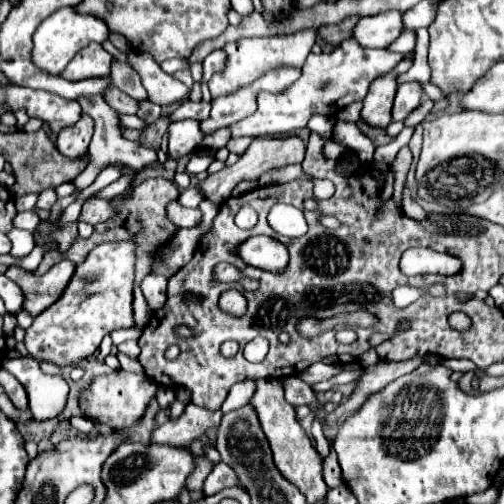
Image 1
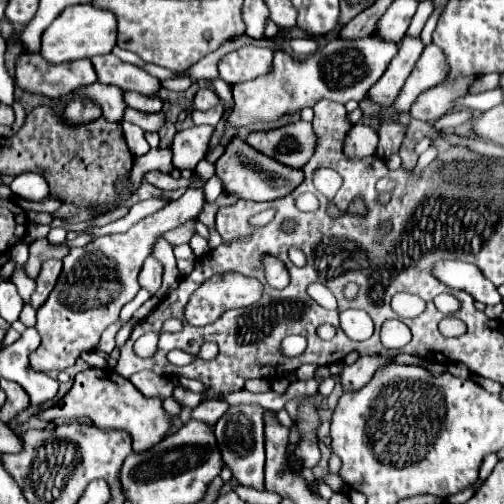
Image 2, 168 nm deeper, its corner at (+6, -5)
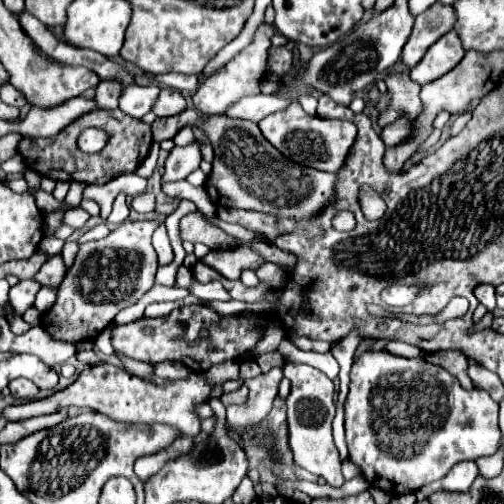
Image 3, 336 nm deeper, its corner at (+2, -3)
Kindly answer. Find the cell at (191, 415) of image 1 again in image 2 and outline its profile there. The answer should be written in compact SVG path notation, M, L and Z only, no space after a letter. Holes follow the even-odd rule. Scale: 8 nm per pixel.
M207 400L207 402L203 402L203 404L199 404L199 406L195 408L193 418L195 418L195 420L203 420L203 422L207 422L207 424L215 424L217 418L219 418L227 408L229 408L229 404L223 402L223 400Z

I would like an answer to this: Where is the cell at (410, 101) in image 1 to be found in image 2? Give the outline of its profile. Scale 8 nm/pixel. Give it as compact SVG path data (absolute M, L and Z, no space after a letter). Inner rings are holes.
M429 44L423 50L423 54L417 60L411 76L407 78L403 90L399 92L399 96L395 100L397 110L407 112L421 92L425 92L427 88L433 88L433 86L441 84L445 78L447 78L445 54L435 44Z

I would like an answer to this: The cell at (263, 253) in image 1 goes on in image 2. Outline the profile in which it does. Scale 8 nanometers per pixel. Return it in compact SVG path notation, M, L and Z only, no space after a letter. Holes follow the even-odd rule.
M263 256L263 264L265 264L267 282L273 288L285 288L289 284L287 268L285 268L285 264L279 258L275 258L275 256Z

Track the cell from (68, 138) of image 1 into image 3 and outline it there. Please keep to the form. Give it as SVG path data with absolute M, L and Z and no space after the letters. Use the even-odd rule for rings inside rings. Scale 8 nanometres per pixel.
M99 82L99 86L95 88L93 100L97 102L99 108L113 110L113 108L117 108L117 100L119 100L121 88L123 86L117 86L117 82Z

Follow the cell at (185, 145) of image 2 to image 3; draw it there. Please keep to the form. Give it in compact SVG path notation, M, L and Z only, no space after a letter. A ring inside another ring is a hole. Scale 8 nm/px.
M195 140L187 146L175 146L167 160L165 160L165 174L163 182L173 182L173 180L185 180L187 174L197 170L201 164L201 142Z

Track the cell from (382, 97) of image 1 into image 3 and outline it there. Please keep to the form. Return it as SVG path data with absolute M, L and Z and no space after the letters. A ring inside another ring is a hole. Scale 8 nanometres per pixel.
M433 4L429 10L419 14L415 18L411 36L409 36L407 44L403 46L401 62L407 68L417 66L417 62L421 62L421 58L425 56L429 46L433 46L443 34L447 34L453 28L453 22L455 22L453 8L443 6L443 4Z

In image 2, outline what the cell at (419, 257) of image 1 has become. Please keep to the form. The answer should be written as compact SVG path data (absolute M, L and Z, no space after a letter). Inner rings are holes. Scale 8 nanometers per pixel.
M443 260L443 262L437 262L433 274L435 274L435 278L439 278L449 288L465 290L477 302L483 302L487 306L495 306L501 302L497 288L491 284L491 280L487 280L481 274L481 270L475 264Z

